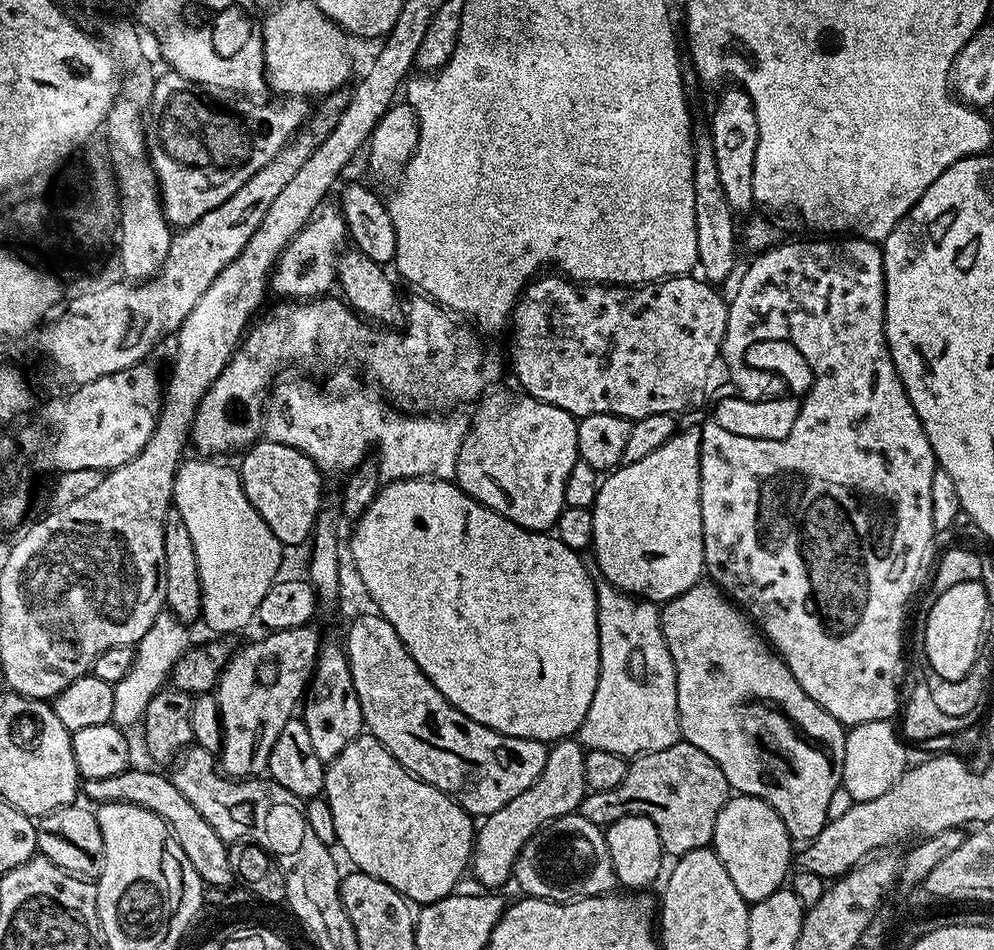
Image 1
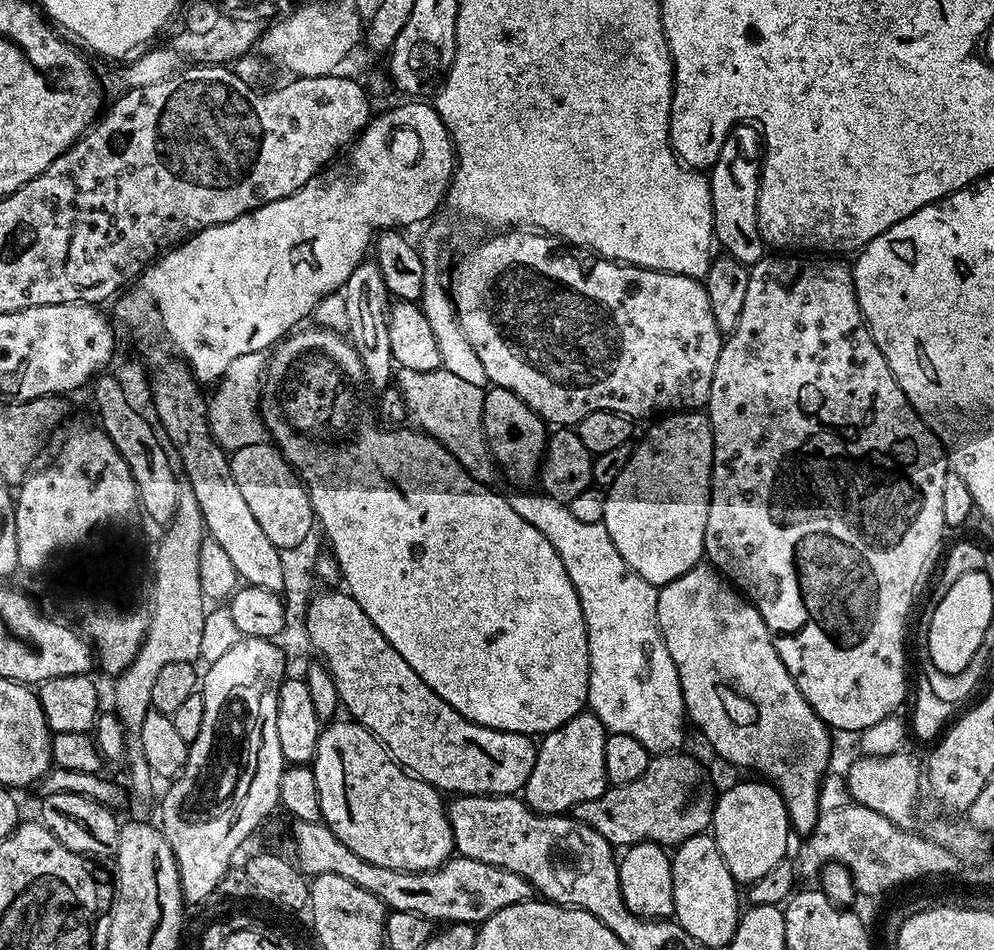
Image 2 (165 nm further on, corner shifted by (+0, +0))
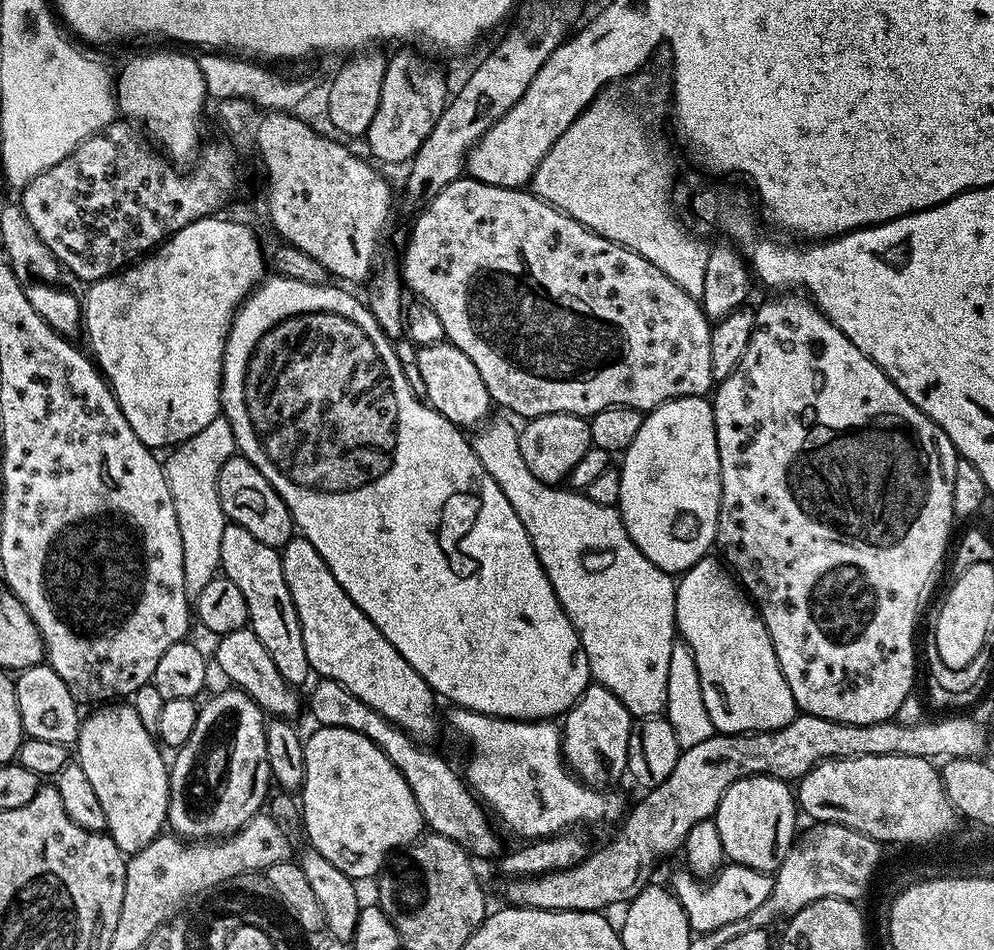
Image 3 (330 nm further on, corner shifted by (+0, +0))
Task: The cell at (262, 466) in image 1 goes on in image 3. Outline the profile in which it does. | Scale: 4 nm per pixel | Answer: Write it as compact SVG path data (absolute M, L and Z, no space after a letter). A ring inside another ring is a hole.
M233 454L224 463L222 470L218 470L216 489L225 517L231 523L242 526L242 530L254 534L258 542L266 542L266 546L282 550L292 541L294 525L286 502L282 502L278 490L274 490L274 486L262 478L262 470L258 470L258 466L251 464L245 456Z

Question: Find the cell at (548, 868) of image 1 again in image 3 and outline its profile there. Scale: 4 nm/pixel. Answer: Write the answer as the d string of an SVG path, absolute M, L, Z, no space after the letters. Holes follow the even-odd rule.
M323 678L315 682L317 684L313 686L312 693L306 696L306 708L312 711L313 718L317 720L315 723L326 728L338 726L346 730L358 730L358 734L366 734L370 742L377 744L382 754L386 754L386 758L390 758L390 762L398 766L402 778L406 778L406 784L410 786L414 800L418 802L418 810L422 810L425 825L435 835L458 842L458 846L462 846L476 858L492 855L495 857L501 851L500 836L496 833L497 825L490 819L484 805L476 799L475 792L468 787L457 769L455 772L438 753L428 749L431 747L425 746L419 740L413 740L401 728L382 718L378 710L354 698L354 694L350 694L350 690L346 690L338 682Z

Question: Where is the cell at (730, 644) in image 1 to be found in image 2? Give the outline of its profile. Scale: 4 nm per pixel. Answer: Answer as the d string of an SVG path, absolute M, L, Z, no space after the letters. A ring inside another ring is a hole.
M701 562L695 564L690 570L686 570L686 574L682 574L678 578L674 578L674 582L663 585L657 591L658 610L656 617L658 618L658 626L662 638L666 642L666 650L670 650L670 658L674 658L674 666L678 670L678 678L680 679L680 689L684 695L684 711L687 719L696 723L699 735L706 742L710 742L712 749L716 751L717 757L728 764L733 764L736 768L749 768L752 772L757 772L757 777L763 778L772 787L780 791L780 796L784 800L784 805L788 811L788 823L791 831L798 834L797 837L803 838L808 836L814 830L814 826L818 822L821 810L819 806L819 794L821 780L824 779L825 773L829 771L828 759L832 756L832 736L827 724L822 718L818 718L818 714L810 706L810 702L806 702L806 698L798 690L798 686L794 682L794 678L790 678L790 674L786 670L786 666L782 666L782 658L778 658L778 650L774 650L774 642L770 638L770 634L766 630L766 622L762 622L762 614L758 614L758 610L745 600L743 595L737 589L733 588L711 564Z

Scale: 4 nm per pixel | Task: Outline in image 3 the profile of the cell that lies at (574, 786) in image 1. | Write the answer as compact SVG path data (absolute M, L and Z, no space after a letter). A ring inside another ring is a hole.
M592 682L578 698L578 702L562 717L560 750L564 753L565 765L577 780L603 789L605 786L616 786L620 779L625 779L628 771L628 743L634 718L606 690L606 686Z

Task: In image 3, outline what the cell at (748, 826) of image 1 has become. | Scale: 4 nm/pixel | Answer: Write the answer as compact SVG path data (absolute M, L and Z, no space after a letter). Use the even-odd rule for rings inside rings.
M747 776L734 782L726 794L722 794L722 802L714 817L725 857L734 864L775 873L798 835L796 814L797 797L785 781L775 780L773 776Z

